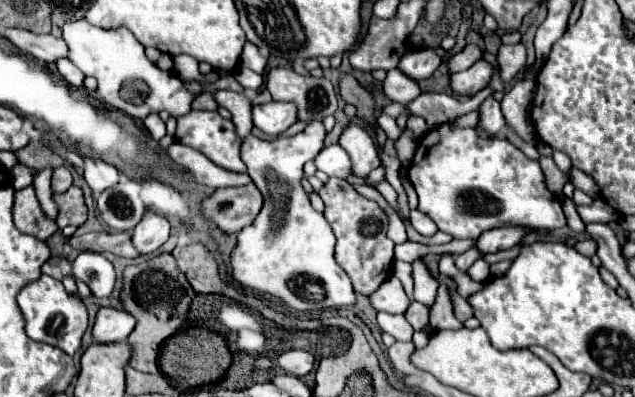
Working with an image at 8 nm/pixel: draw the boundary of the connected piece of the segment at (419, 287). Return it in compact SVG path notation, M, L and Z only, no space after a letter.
M422 259L412 261L412 279L414 279L414 301L432 307L436 301L436 291L440 287L440 281L430 275Z

